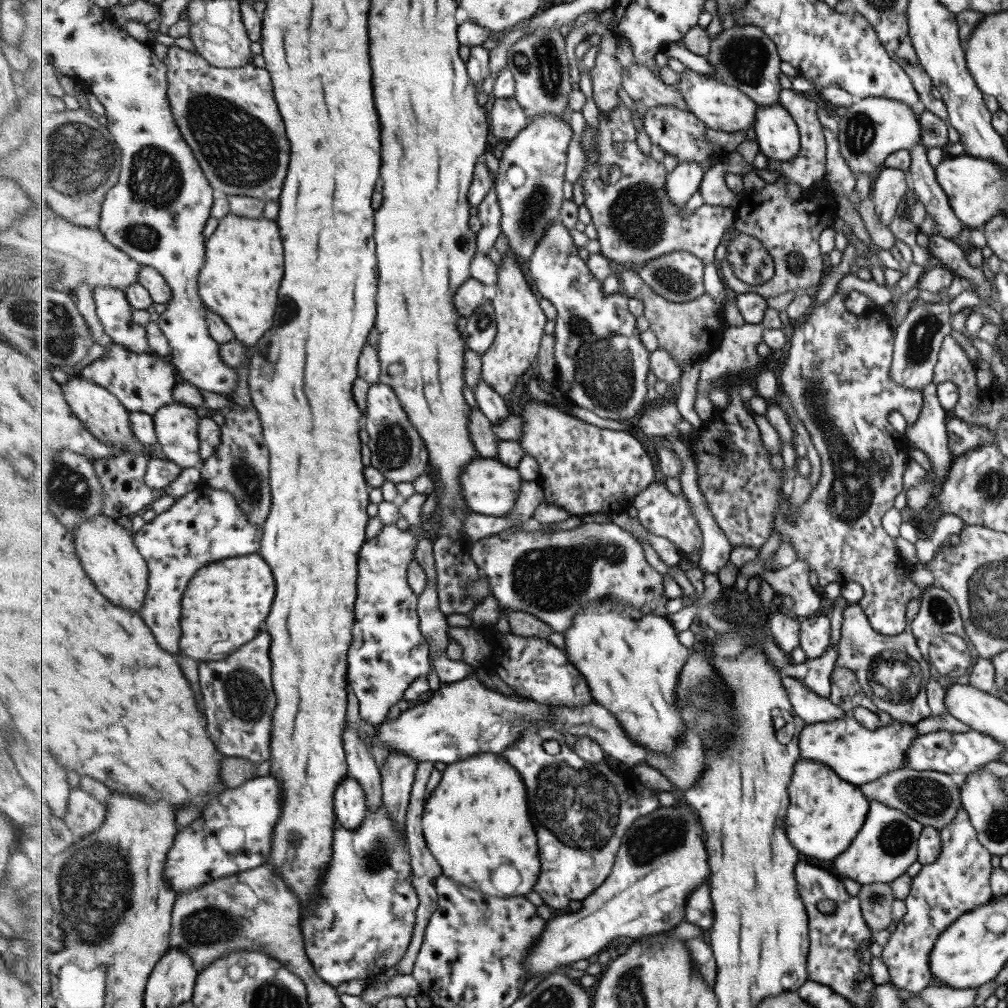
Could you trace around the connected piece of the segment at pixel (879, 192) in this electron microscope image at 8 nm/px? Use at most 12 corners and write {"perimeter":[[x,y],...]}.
{"perimeter":[[885,167],[870,197],[876,218],[886,226],[910,192],[905,171]]}

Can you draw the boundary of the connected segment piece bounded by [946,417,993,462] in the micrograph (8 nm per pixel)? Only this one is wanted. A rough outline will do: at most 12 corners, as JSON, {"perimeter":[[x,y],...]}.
{"perimeter":[[957,417],[946,422],[951,462],[993,443],[985,425]]}

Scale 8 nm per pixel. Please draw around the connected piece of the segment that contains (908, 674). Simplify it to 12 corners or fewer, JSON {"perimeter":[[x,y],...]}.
{"perimeter":[[844,604],[834,668],[897,722],[929,716],[929,664],[909,625],[875,632]]}

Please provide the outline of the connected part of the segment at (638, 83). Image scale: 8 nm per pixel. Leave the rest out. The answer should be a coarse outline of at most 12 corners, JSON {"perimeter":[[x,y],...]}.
{"perimeter":[[644,64],[624,68],[623,86],[647,110],[690,111],[679,86],[665,84]]}

